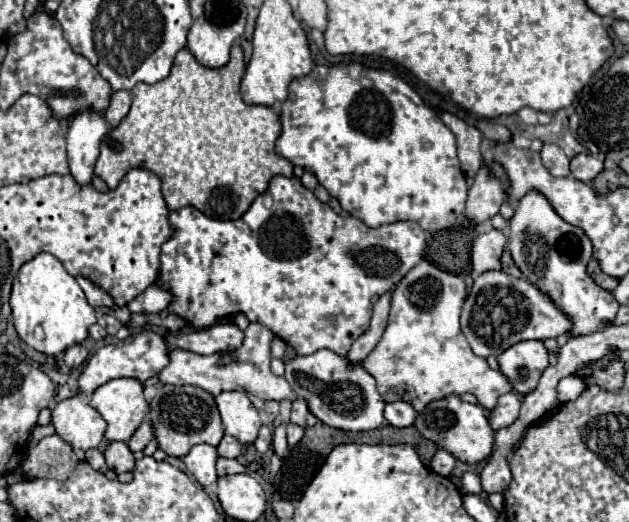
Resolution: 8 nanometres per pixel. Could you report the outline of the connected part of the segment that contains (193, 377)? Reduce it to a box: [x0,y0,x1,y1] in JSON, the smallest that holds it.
[158,322,303,400]

